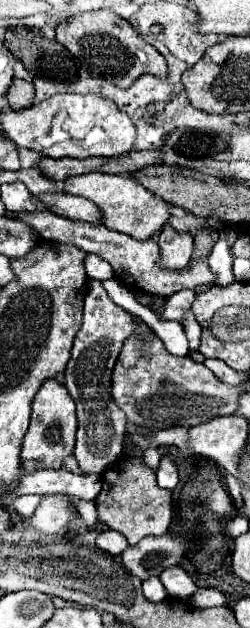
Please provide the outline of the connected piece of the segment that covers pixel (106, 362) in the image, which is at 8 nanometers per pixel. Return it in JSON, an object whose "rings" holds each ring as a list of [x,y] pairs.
{"rings":[[[92,279],[88,287],[88,295],[84,299],[84,317],[82,327],[74,337],[72,357],[66,367],[66,387],[74,397],[76,415],[78,415],[78,435],[74,455],[82,473],[104,473],[112,467],[122,455],[122,443],[126,435],[126,417],[124,411],[118,409],[110,395],[110,373],[116,365],[116,359],[122,351],[124,341],[138,331],[144,335],[146,323],[132,313],[118,307],[102,283]]]}

